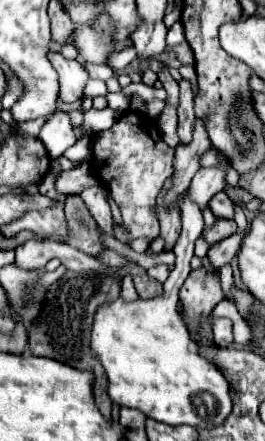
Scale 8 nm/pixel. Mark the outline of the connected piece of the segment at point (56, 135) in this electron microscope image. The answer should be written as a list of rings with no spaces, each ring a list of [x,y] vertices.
[[[54,112],[52,116],[48,116],[38,138],[46,146],[50,158],[62,156],[66,148],[70,148],[76,142],[76,134],[72,130],[70,116],[66,112]]]

